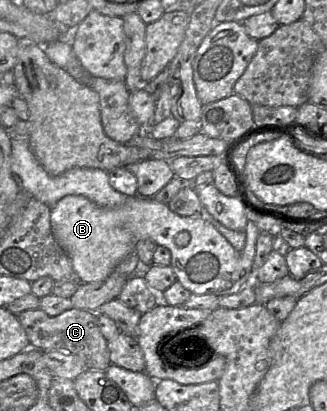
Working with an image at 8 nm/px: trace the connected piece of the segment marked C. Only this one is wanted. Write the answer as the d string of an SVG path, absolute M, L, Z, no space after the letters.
M72 307L59 315L49 316L37 308L25 310L17 317L26 332L31 348L71 353L81 358L90 370L105 371L111 365L108 341L101 332L97 312Z

